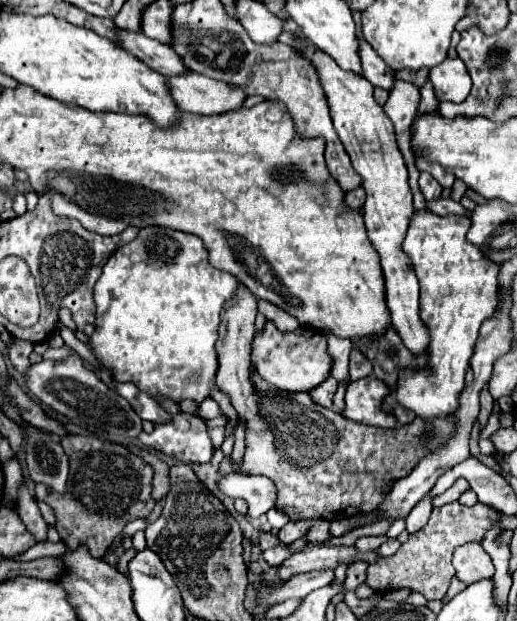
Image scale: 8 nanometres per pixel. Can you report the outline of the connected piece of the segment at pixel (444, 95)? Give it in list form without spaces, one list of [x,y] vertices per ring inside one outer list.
[[[445,58],[441,64],[431,68],[429,78],[435,86],[435,96],[439,100],[463,102],[471,92],[471,78],[459,58]]]

